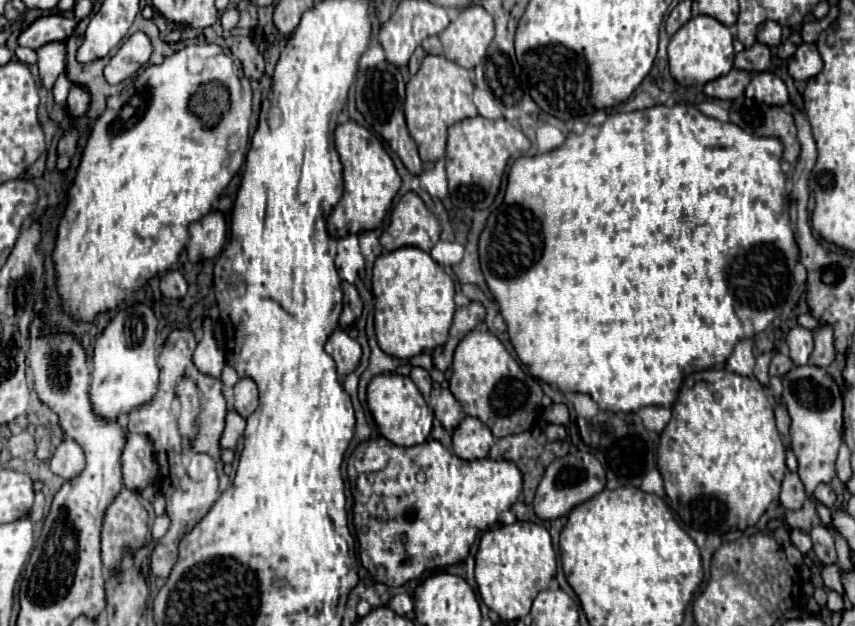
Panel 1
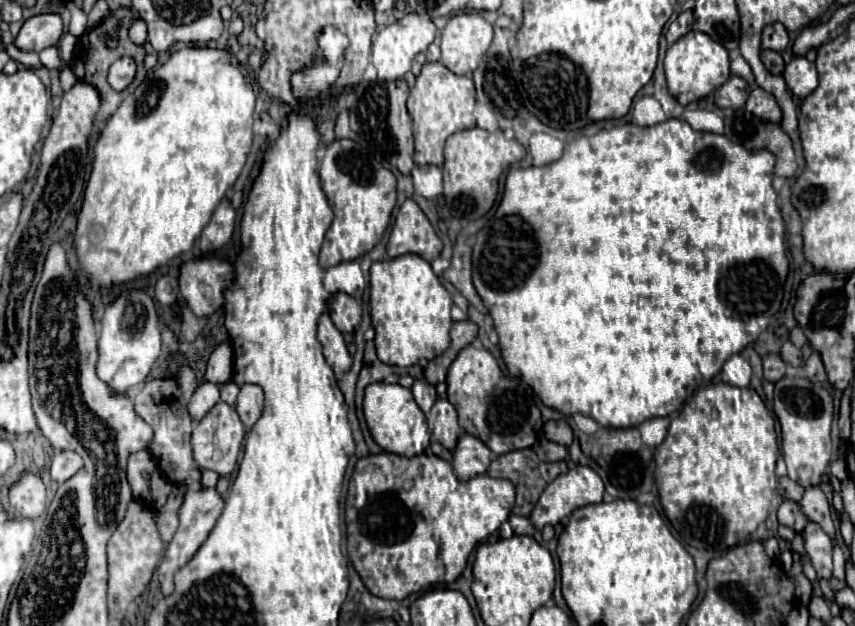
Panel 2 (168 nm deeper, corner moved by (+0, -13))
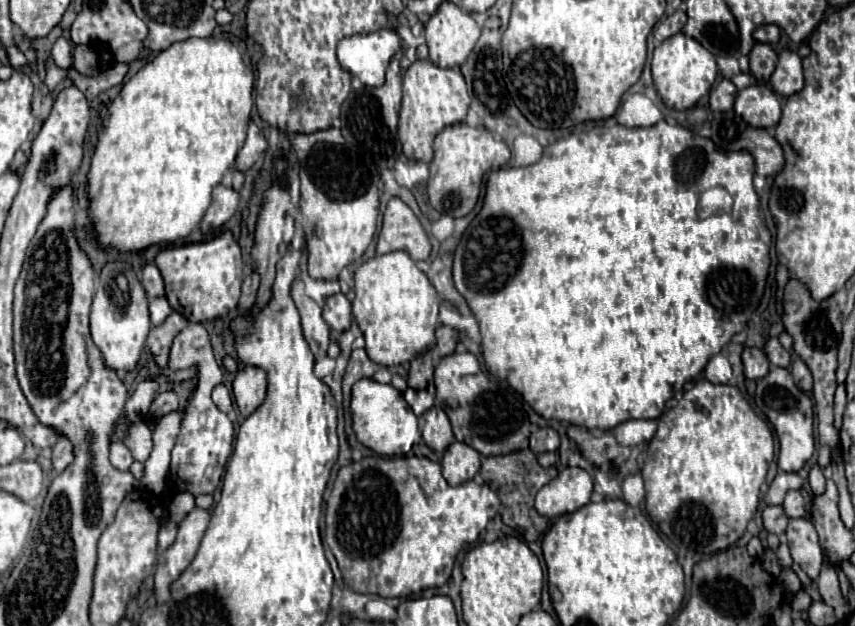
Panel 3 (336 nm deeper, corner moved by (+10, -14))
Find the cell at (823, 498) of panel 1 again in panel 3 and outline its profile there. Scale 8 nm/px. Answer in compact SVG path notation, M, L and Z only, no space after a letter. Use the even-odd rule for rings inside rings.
M789 490L783 502L785 514L789 518L803 518L805 516L805 504L803 504L803 496L799 494L799 490Z

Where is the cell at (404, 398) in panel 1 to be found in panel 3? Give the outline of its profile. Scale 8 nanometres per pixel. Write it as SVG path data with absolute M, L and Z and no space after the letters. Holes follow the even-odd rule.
M369 378L355 382L351 398L351 414L357 440L381 456L403 456L413 448L413 444L421 440L417 416L407 406L403 394L391 384L379 384Z

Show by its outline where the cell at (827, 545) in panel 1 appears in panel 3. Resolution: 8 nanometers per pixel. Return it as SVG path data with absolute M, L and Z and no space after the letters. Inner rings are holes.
M805 518L789 520L787 542L789 542L789 550L791 550L793 560L803 568L803 572L811 580L817 580L821 566L823 566L823 552L819 546L815 526Z

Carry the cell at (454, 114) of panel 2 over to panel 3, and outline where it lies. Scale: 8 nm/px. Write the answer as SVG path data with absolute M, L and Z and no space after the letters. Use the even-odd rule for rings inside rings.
M415 60L403 76L403 104L399 112L399 138L403 144L403 154L407 160L431 162L433 158L433 140L435 136L451 124L459 124L467 116L469 94L463 80L463 74L431 64L429 60Z

